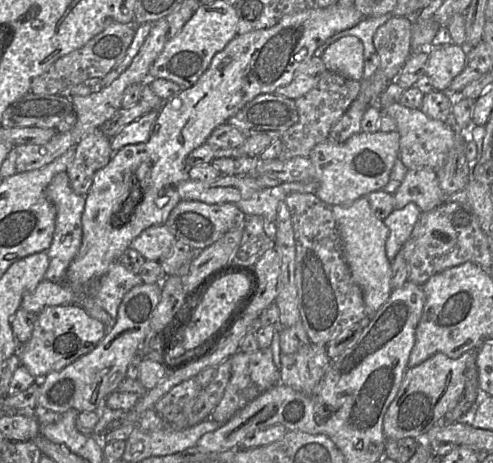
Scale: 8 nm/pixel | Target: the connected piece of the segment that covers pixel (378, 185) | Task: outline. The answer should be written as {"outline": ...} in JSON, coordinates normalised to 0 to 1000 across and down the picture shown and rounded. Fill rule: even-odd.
{"outline":[[[805,283],[730,285],[698,307],[669,300],[643,311],[627,341],[639,361],[643,425],[671,445],[706,443],[759,413],[777,410],[809,341],[811,292]]]}

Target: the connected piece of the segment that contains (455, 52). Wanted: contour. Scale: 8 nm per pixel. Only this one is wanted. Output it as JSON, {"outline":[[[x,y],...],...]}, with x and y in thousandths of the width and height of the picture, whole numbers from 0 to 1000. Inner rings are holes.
{"outline":[[[921,93],[870,102],[862,138],[862,162],[884,197],[907,199],[919,171],[929,164],[945,138],[947,106]]]}

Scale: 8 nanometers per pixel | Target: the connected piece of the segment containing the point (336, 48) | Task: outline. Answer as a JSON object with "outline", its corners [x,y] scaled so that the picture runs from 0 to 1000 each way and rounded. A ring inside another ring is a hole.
{"outline":[[[698,78],[671,93],[651,117],[663,153],[732,175],[738,147],[738,102],[722,78]]]}

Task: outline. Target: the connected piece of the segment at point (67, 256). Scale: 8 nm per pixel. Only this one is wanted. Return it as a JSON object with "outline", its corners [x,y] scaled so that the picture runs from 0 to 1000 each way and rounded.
{"outline":[[[122,371],[108,382],[93,406],[93,421],[112,449],[112,495],[105,523],[93,542],[99,572],[89,603],[103,609],[130,609],[136,583],[166,527],[166,464],[172,445],[172,423],[150,417],[142,402],[136,371]]]}

